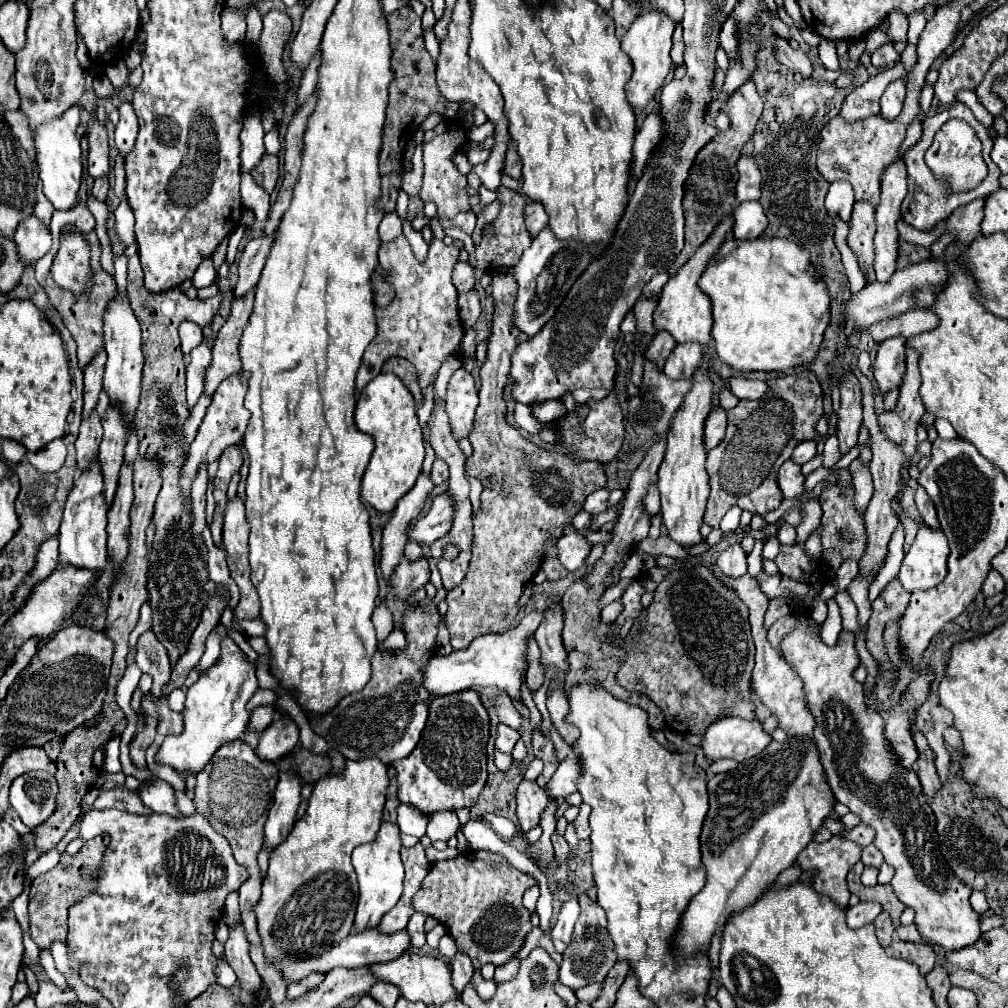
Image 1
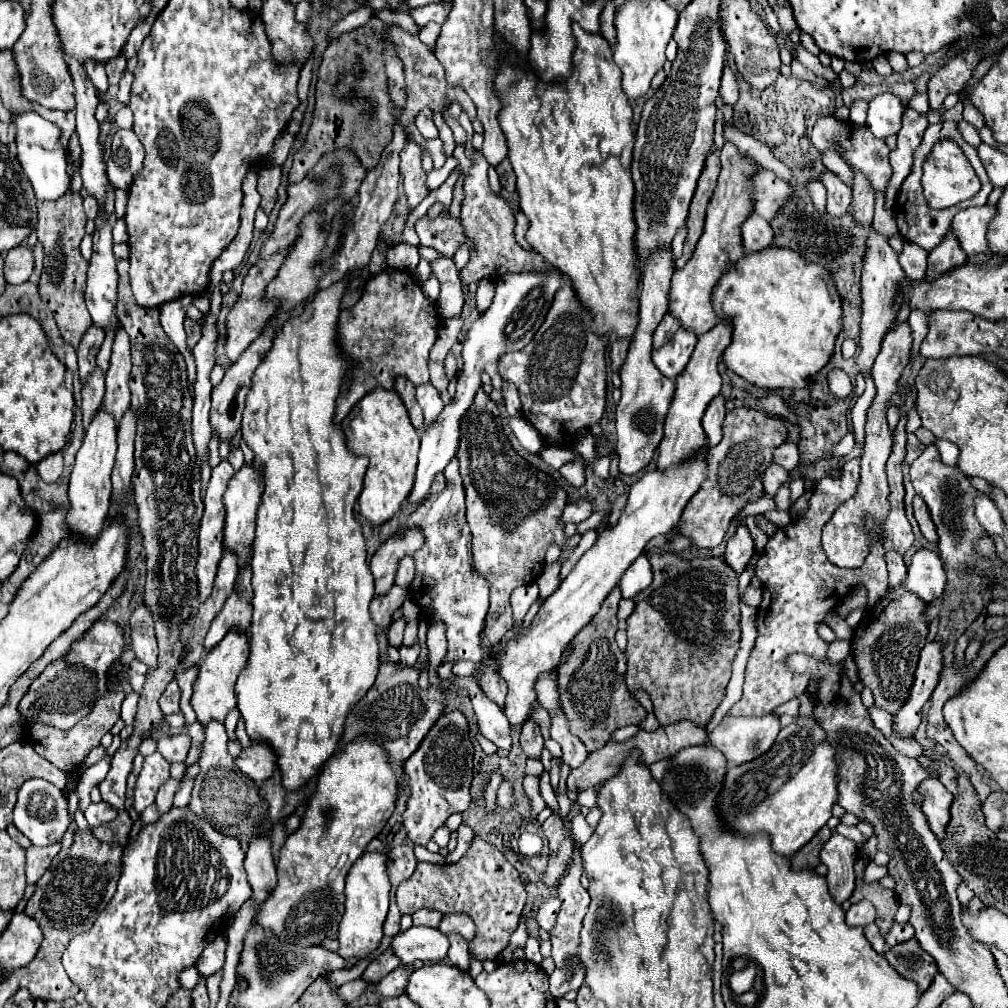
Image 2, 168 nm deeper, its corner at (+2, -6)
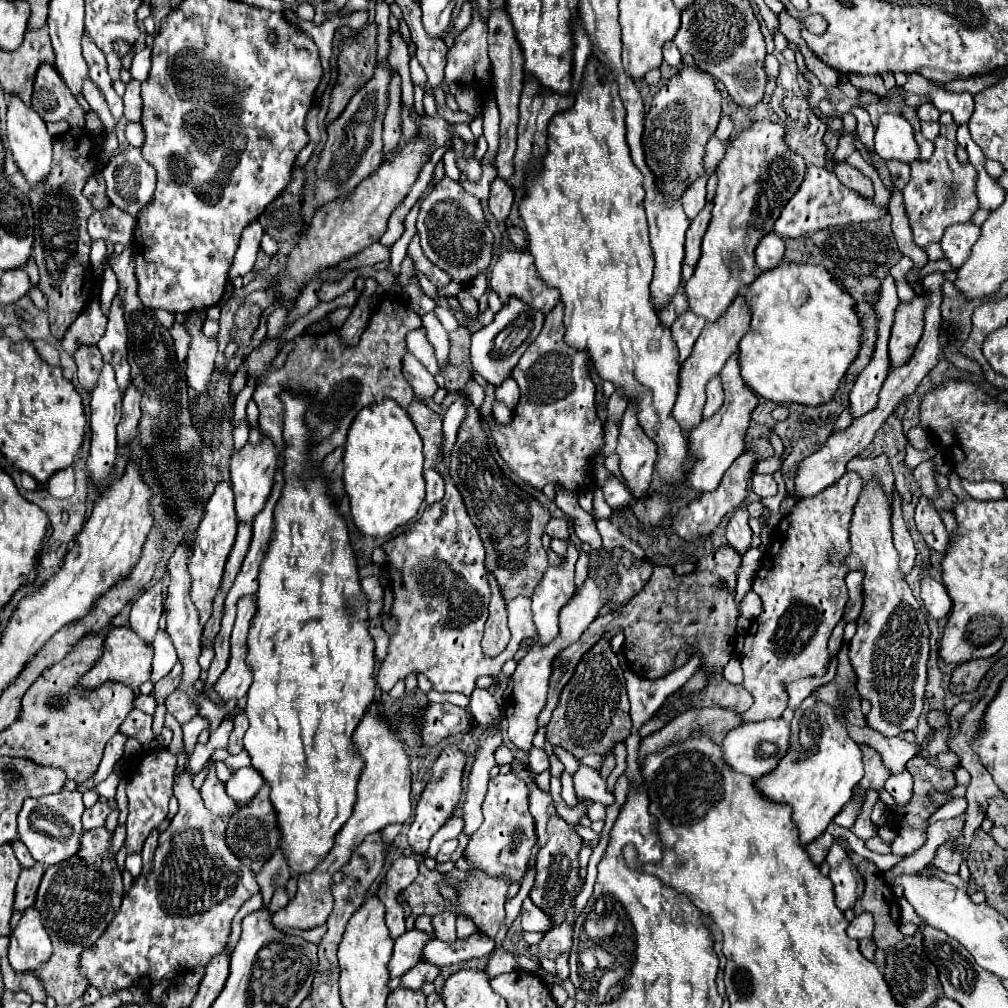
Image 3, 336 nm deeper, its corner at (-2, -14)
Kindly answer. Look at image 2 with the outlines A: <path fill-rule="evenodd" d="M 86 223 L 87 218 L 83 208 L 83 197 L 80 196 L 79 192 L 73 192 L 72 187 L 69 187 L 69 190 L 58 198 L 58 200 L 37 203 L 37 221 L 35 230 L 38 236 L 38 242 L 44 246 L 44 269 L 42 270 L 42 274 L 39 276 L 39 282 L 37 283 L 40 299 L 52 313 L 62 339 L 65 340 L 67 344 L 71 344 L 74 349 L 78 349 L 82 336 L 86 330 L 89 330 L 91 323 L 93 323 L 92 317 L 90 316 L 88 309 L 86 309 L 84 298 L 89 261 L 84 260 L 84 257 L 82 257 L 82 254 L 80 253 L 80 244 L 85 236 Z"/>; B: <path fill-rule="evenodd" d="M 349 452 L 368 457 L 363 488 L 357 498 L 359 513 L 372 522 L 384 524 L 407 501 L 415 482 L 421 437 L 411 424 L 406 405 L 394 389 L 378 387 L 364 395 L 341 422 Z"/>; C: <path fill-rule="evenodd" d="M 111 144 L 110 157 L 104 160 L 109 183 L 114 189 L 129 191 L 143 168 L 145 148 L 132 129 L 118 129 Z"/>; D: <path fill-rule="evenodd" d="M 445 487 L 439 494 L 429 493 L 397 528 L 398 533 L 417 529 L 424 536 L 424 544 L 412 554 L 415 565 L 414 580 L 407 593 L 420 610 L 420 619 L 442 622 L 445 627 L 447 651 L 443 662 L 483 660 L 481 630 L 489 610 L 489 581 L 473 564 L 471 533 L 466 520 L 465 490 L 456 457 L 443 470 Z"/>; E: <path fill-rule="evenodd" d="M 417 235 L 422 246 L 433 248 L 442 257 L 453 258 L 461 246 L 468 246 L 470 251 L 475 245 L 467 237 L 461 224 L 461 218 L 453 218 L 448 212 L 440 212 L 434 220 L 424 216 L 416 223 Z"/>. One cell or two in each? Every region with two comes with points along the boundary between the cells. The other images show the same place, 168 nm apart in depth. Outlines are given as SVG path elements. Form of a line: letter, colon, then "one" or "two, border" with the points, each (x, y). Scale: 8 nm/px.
A: one
B: one
C: one
D: one
E: one

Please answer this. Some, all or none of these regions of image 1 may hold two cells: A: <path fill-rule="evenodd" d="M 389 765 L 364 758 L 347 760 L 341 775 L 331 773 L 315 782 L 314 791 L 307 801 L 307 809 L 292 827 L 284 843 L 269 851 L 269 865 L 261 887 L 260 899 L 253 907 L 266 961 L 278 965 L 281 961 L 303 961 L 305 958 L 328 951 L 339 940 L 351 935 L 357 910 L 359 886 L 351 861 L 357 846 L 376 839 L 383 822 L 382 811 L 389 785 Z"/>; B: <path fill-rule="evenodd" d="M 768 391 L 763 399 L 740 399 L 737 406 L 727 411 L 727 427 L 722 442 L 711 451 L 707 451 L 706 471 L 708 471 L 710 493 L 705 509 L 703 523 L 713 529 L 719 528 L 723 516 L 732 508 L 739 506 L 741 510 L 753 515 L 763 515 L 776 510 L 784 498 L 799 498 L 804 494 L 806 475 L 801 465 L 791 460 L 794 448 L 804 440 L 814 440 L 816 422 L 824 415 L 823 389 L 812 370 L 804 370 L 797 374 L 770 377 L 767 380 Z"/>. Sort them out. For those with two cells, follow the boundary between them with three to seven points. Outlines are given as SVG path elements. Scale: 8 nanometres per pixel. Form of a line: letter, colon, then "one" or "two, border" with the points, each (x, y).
A: one
B: two, border (790, 460), (788, 459), (776, 472), (777, 485), (784, 497)

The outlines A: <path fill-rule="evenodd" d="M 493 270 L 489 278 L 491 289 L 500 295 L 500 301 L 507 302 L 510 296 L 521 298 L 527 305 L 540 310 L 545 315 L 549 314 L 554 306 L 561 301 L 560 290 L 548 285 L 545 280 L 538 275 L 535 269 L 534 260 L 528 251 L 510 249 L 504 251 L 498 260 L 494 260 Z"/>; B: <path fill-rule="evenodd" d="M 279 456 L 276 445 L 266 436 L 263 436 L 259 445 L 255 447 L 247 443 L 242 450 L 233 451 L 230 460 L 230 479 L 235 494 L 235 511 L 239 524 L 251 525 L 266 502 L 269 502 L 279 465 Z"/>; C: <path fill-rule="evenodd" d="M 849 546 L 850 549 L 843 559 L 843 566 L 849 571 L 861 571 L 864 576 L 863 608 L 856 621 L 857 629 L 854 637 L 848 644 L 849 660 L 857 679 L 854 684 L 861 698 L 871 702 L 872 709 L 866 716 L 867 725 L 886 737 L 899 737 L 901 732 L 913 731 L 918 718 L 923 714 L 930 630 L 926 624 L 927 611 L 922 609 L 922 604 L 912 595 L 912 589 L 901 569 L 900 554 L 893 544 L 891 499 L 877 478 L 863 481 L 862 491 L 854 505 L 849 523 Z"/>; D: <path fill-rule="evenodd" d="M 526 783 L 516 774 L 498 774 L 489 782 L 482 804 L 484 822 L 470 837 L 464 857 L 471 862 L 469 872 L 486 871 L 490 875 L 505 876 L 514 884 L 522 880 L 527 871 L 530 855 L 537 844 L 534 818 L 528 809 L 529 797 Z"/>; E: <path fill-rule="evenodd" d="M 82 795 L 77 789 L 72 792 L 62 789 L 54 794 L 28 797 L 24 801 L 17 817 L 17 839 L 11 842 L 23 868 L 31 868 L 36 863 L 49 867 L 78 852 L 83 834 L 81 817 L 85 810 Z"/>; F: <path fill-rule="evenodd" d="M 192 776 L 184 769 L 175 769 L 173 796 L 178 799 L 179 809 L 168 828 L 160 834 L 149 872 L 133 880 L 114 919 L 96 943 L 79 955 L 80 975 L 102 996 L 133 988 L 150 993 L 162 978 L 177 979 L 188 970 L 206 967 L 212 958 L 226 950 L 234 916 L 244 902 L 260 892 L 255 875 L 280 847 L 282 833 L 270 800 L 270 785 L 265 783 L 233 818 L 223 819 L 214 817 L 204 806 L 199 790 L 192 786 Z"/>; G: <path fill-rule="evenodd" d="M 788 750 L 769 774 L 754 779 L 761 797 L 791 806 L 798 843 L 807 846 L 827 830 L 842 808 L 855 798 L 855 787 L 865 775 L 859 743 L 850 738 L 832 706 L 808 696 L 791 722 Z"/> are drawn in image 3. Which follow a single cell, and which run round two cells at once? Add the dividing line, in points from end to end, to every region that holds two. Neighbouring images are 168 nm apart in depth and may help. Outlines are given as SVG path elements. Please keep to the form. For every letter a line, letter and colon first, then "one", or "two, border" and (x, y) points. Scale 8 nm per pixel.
A: one
B: one
C: one
D: one
E: two, border (17, 839), (26, 846), (29, 854), (36, 862)
F: two, border (227, 819), (225, 841), (241, 861), (255, 874)
G: one

